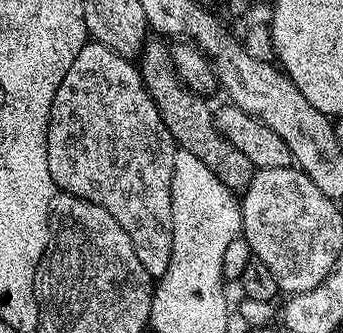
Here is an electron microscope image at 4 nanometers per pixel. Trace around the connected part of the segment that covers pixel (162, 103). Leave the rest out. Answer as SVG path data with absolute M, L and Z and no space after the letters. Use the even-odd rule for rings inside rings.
M154 37L147 42L140 52L140 70L142 79L151 93L152 101L160 111L160 117L168 127L168 132L181 150L192 153L228 185L228 189L235 193L241 192L247 183L252 181L256 168L232 141L222 136L222 130L218 128L218 121L215 112L205 98L188 89L178 78L176 69L172 65L170 47L161 38ZM163 43L163 44L162 44Z

